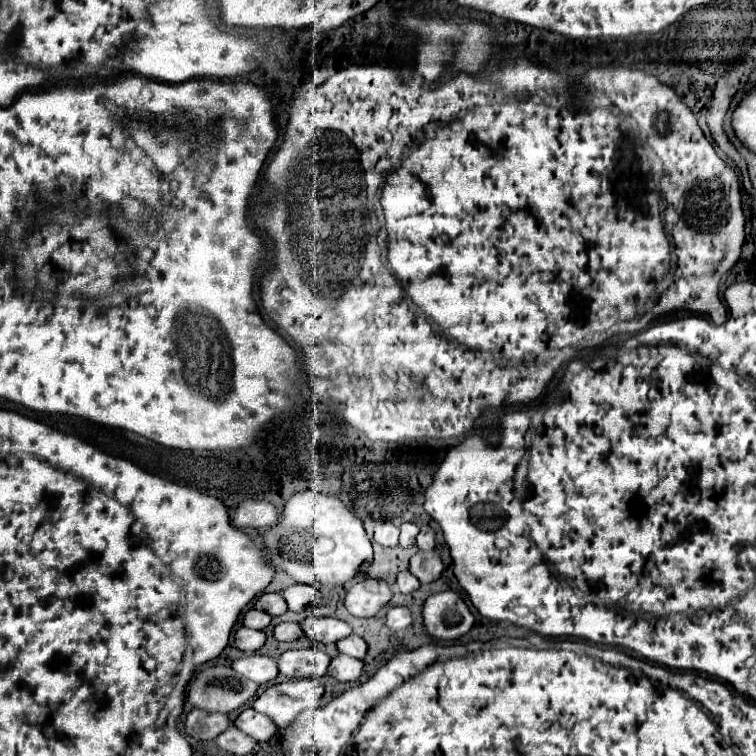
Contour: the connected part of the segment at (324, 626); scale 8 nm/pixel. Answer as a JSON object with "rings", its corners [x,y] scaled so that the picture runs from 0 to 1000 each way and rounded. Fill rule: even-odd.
{"rings":[[[410,815],[405,817],[399,825],[399,833],[415,847],[415,849],[426,849],[426,852],[437,852],[437,849],[447,849],[458,841],[466,839],[466,831],[444,817],[421,817],[421,815]]]}

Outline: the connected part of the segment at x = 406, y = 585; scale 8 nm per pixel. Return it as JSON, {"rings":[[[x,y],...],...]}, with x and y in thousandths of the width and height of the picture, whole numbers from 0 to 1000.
{"rings":[[[532,754],[532,757],[526,759],[526,765],[524,765],[524,772],[526,772],[526,780],[529,780],[532,786],[542,786],[542,783],[548,783],[548,780],[556,778],[553,765],[550,765],[542,754]]]}

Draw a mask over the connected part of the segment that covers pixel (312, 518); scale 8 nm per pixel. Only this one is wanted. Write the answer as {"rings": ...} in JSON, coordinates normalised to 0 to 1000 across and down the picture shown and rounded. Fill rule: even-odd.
{"rings":[[[418,648],[394,651],[376,667],[373,685],[349,704],[349,720],[362,751],[376,754],[389,770],[410,775],[455,772],[492,746],[492,720],[479,688],[452,661]]]}

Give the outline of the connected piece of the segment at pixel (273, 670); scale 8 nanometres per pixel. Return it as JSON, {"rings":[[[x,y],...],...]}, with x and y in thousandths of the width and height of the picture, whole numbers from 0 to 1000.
{"rings":[[[333,865],[317,873],[310,873],[307,884],[323,897],[336,899],[339,905],[360,902],[368,894],[368,876],[357,868],[344,868],[344,865]]]}

